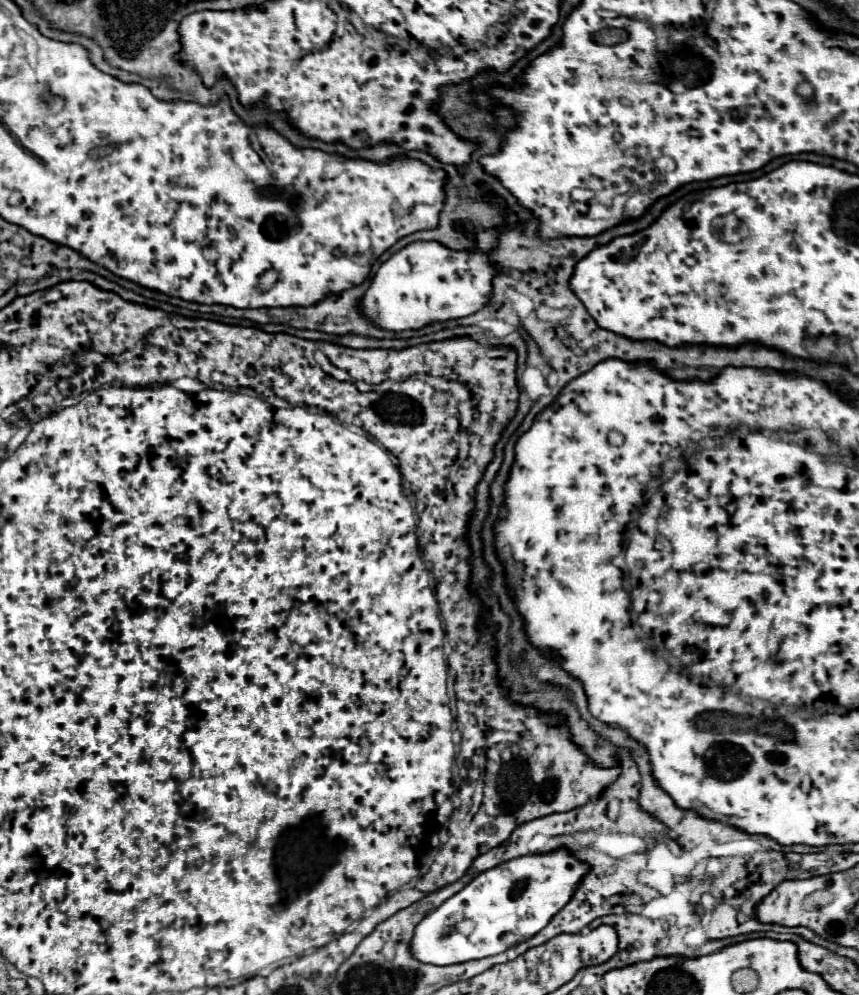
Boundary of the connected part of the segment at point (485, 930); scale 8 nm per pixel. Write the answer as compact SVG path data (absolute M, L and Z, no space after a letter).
M566 848L554 850L550 854L520 856L492 870L486 870L416 924L414 936L410 940L410 952L418 962L436 966L450 966L500 954L538 934L550 922L550 918L568 904L576 886L580 884L580 878L584 878L584 870L588 870L588 866L580 866L580 862L576 862L576 858L572 858Z

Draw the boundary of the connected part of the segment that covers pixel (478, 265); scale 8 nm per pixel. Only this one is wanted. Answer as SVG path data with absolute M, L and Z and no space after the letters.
M480 232L476 234L478 246L472 252L456 252L448 250L436 241L415 241L396 252L390 260L386 260L372 278L370 288L358 300L358 312L376 324L382 330L402 332L402 330L420 330L434 322L444 322L452 318L464 318L478 312L492 292L492 266L488 266L488 258L484 258L484 250L488 246L496 246L496 232Z

